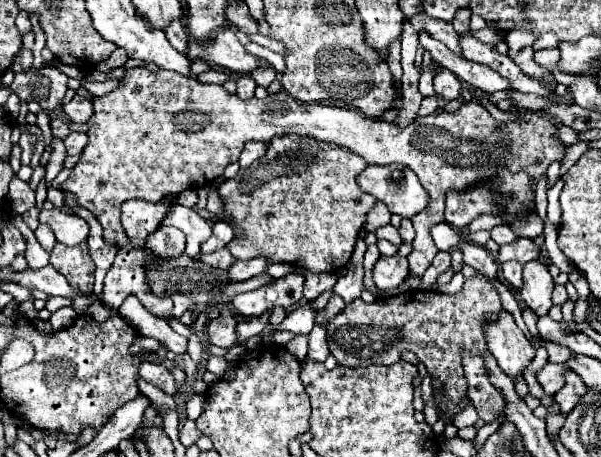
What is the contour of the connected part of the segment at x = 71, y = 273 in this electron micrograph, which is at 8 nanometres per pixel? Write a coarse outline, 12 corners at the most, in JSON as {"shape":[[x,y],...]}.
{"shape":[[87,242],[55,244],[51,266],[73,288],[93,294]]}

